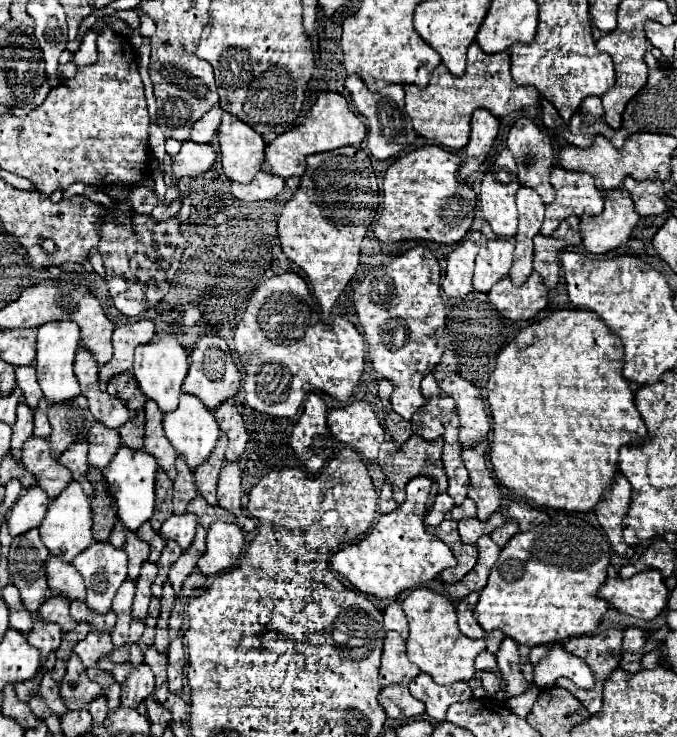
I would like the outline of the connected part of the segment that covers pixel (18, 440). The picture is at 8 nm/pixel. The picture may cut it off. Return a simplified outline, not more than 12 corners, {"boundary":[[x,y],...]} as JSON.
{"boundary":[[19,404],[13,426],[11,456],[21,458],[21,446],[33,434],[33,412]]}

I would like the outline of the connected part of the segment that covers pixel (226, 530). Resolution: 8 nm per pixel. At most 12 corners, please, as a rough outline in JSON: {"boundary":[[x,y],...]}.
{"boundary":[[215,522],[197,562],[211,576],[233,568],[245,536],[237,524]]}

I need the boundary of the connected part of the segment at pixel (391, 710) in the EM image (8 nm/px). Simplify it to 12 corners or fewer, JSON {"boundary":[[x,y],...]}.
{"boundary":[[387,686],[379,704],[387,718],[413,718],[425,704],[409,694],[407,686]]}

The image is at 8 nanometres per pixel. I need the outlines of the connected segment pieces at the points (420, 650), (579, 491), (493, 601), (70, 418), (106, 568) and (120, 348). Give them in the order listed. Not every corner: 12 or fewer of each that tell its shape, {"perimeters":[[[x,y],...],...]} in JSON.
{"perimeters":[[[417,588],[403,600],[407,658],[437,684],[469,682],[485,640],[455,606]],[[587,308],[521,330],[487,382],[489,458],[587,512],[647,434]],[[577,514],[515,534],[473,610],[529,648],[595,632],[609,552]],[[77,396],[49,406],[51,456],[87,438],[93,416]],[[93,542],[73,560],[87,606],[111,610],[127,580],[127,554]],[[151,320],[113,332],[113,360],[99,368],[99,388],[133,364],[133,350],[153,342]]]}

